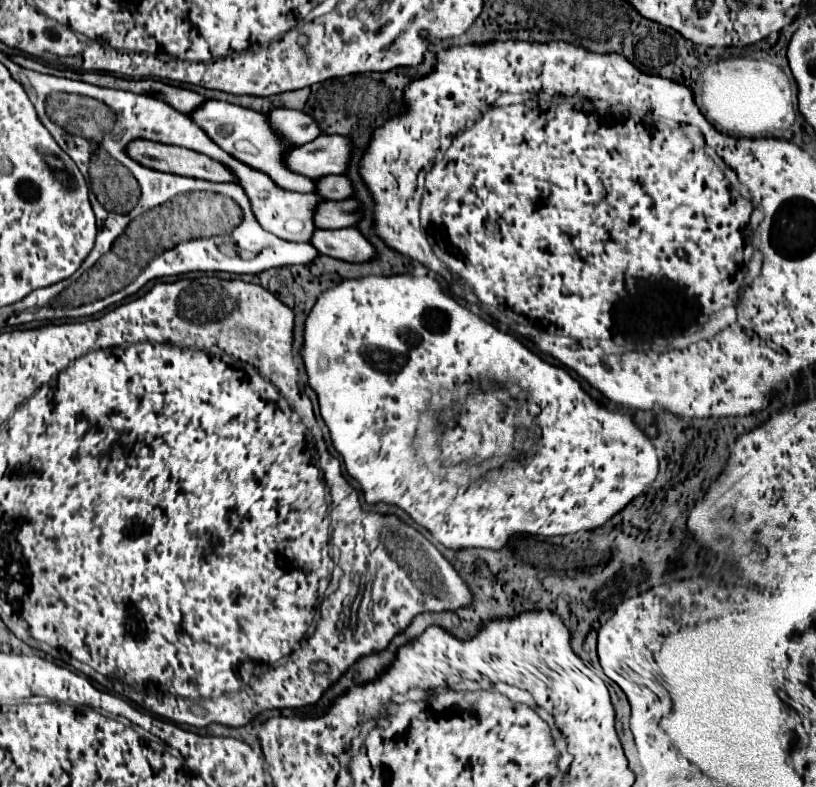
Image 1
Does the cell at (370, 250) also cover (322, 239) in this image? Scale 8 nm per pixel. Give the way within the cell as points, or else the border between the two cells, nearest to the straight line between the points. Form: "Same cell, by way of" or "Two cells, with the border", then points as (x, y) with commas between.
Same cell, by way of (339, 244)

